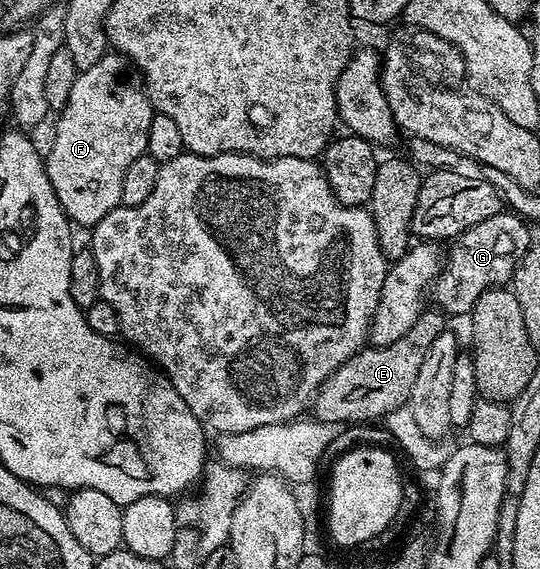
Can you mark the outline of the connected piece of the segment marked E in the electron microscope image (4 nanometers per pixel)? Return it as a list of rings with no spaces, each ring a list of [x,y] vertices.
[[[424,310],[417,318],[413,330],[409,330],[409,334],[405,334],[405,338],[397,338],[397,342],[393,342],[388,348],[367,346],[351,356],[332,376],[328,376],[327,381],[320,387],[313,400],[314,415],[327,423],[345,426],[345,424],[359,424],[362,420],[382,421],[391,412],[404,407],[410,401],[413,381],[416,380],[417,374],[421,370],[421,362],[425,362],[425,354],[429,354],[429,346],[433,346],[437,334],[445,331],[444,313],[439,310],[434,311]]]

